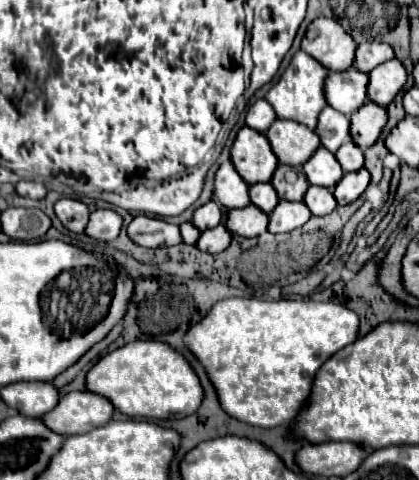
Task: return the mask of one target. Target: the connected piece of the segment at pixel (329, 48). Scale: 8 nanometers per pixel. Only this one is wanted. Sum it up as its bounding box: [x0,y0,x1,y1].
[300,19,355,71]

